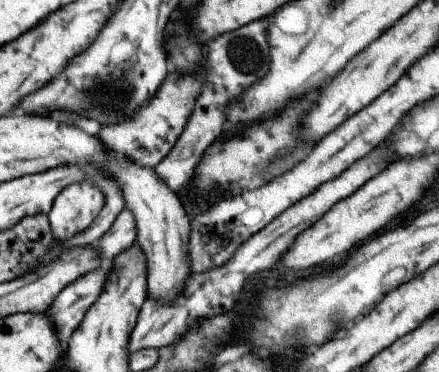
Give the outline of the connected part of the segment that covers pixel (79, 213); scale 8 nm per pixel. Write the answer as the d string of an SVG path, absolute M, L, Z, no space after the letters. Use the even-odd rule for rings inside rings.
M80 181L64 187L54 197L46 214L52 237L62 243L83 232L104 204L102 191L92 181Z

